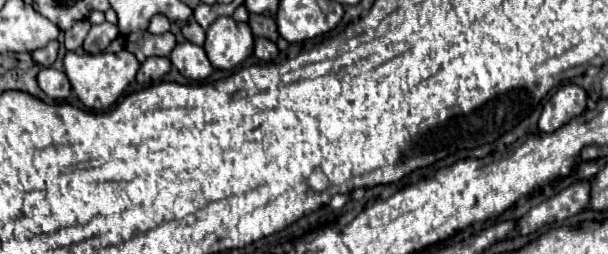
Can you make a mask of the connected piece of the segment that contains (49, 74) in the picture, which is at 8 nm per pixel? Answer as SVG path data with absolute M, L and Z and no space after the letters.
M52 67L40 71L38 85L50 99L56 99L56 101L64 101L72 91L66 73L58 71L58 69L52 69Z

